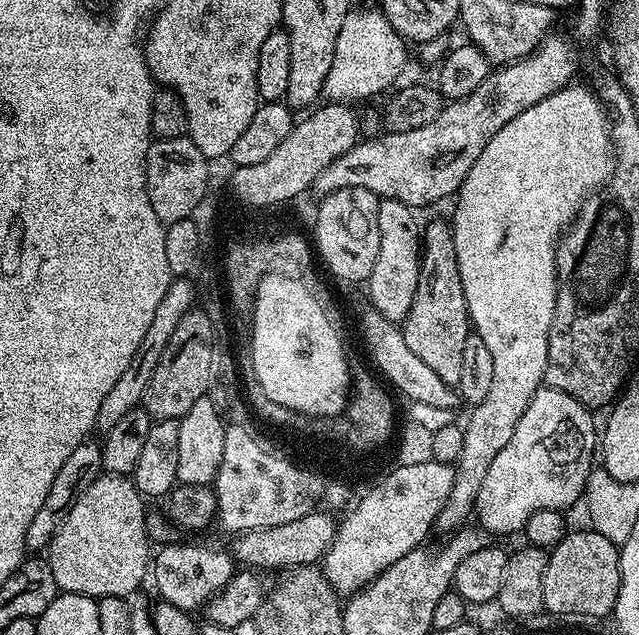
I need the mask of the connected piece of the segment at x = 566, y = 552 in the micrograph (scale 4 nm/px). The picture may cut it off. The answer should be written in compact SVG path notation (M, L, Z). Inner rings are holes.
M592 528L572 529L548 553L544 611L551 616L576 613L606 619L614 611L619 595L619 551L618 545Z

